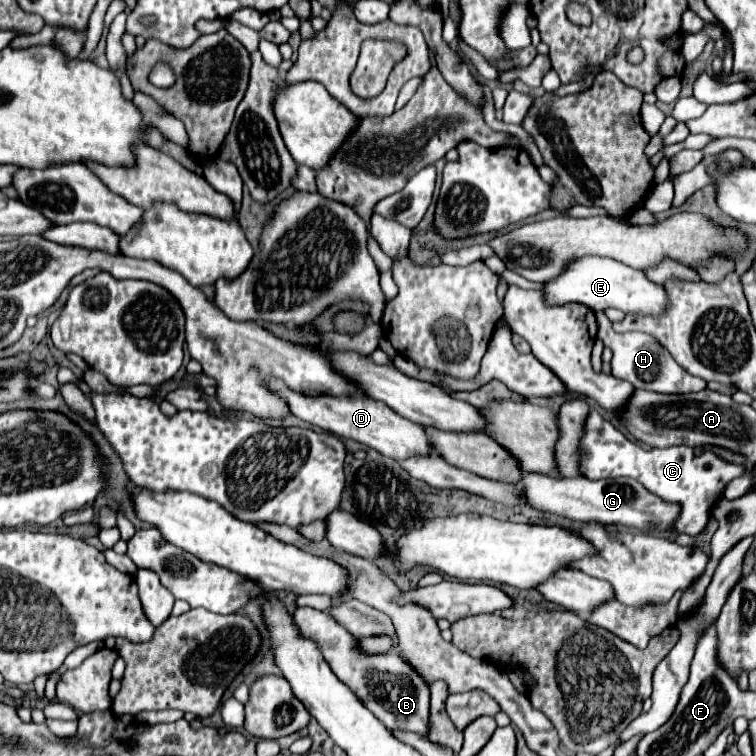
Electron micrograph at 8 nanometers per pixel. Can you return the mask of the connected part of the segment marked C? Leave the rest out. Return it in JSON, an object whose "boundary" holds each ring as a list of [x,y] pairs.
{"boundary":[[[591,412],[583,436],[585,456],[581,460],[581,472],[585,478],[615,478],[627,476],[641,482],[649,492],[661,496],[669,502],[681,504],[681,520],[677,520],[677,532],[699,534],[711,518],[711,508],[721,500],[727,484],[745,474],[743,464],[727,462],[719,458],[711,448],[703,448],[701,454],[695,454],[691,446],[671,446],[671,448],[651,448],[643,450],[635,442],[627,440],[611,422],[607,422],[599,412]]]}

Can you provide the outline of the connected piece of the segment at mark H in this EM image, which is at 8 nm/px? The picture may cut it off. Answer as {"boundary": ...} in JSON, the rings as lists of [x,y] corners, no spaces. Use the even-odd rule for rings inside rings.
{"boundary":[[[615,332],[615,336],[611,336],[603,344],[613,350],[611,374],[621,378],[621,380],[629,380],[635,388],[645,388],[645,390],[661,392],[661,394],[685,394],[685,392],[699,392],[699,390],[703,390],[707,386],[705,380],[685,372],[673,360],[673,356],[649,334],[641,334],[641,332],[617,334]]]}

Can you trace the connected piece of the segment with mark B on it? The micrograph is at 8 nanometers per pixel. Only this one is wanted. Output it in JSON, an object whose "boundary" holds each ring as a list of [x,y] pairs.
{"boundary":[[[301,608],[295,610],[295,622],[305,638],[315,640],[317,648],[325,656],[327,664],[345,682],[353,694],[369,708],[389,730],[407,730],[415,732],[421,738],[427,738],[431,724],[429,724],[429,704],[431,692],[425,678],[397,652],[385,654],[367,654],[353,634],[349,634],[329,612],[315,610],[315,608]]]}

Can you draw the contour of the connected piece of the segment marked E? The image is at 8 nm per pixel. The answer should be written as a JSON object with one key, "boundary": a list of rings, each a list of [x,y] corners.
{"boundary":[[[581,258],[573,262],[559,278],[549,280],[543,288],[547,304],[567,304],[567,302],[579,302],[589,306],[591,310],[607,310],[617,308],[625,314],[647,314],[647,316],[659,316],[669,310],[669,294],[663,284],[651,282],[643,270],[631,268],[627,264],[621,264],[617,260],[609,258]]]}

